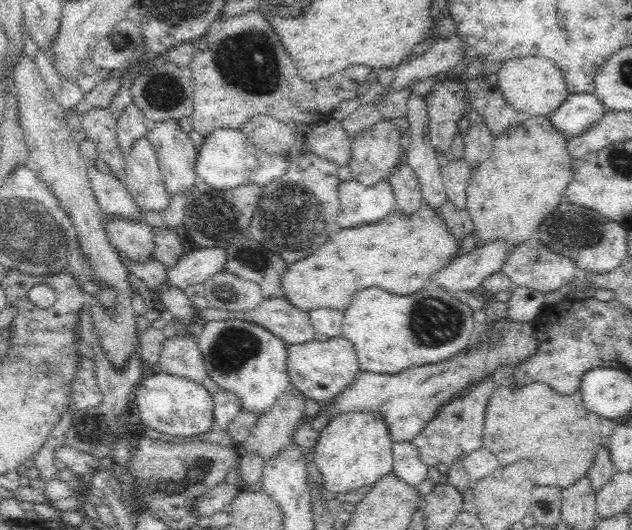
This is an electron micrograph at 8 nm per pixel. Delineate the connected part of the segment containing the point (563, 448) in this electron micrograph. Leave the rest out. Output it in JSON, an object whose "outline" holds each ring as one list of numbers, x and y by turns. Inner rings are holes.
{"outline":[[530,383,521,387,499,386,486,406,483,444,498,458,500,464,514,464,522,458,532,460,536,468,546,474,544,478,548,482,544,486,558,486,563,489,587,476,594,462,596,446,607,441,601,431,600,417,584,408,579,390,563,395,544,383]]}

